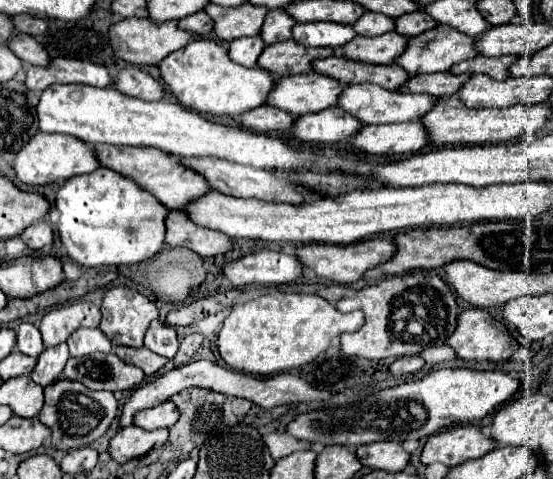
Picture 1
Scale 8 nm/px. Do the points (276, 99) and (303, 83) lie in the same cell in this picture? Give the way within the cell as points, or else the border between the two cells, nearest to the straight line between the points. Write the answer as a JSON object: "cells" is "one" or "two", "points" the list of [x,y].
{"cells":"one","points":[[292,91]]}

